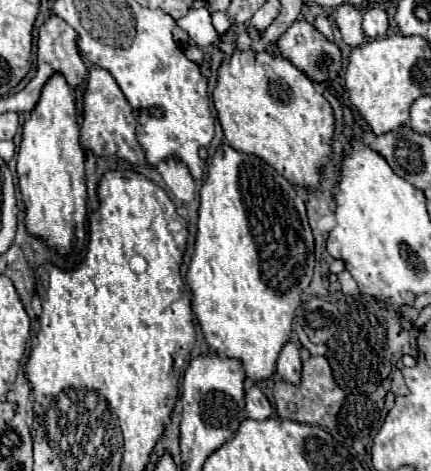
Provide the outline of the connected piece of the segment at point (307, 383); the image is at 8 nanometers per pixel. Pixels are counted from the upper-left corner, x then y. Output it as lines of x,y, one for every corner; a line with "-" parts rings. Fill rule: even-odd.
311,356
307,362
303,362
301,380
297,384
289,384
281,376
273,378
273,400
275,400
275,412
281,418
289,418
295,422
313,424
321,428
335,428
337,414
345,402
345,392
335,384
325,356
-
293,406
295,406
295,412
293,412

